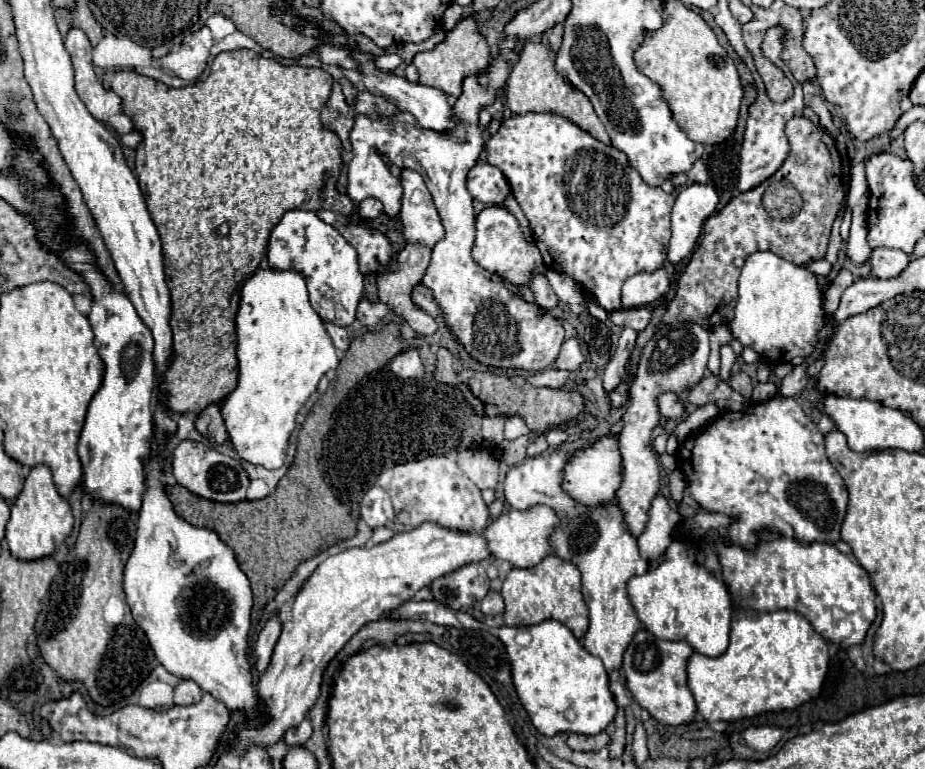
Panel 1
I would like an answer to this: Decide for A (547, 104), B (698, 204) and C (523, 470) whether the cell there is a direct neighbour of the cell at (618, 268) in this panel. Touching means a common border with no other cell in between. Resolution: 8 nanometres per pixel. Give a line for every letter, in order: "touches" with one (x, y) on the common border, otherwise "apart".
A: touches (570, 121)
B: touches (670, 226)
C: apart

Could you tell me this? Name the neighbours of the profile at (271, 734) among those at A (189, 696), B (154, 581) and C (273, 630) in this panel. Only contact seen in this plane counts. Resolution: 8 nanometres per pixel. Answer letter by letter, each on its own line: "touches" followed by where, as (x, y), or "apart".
A: apart
B: touches (257, 709)
C: touches (272, 651)

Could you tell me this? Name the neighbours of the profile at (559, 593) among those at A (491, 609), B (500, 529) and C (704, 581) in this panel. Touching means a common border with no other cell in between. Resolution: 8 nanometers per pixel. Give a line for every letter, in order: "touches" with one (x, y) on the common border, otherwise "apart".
A: touches (503, 602)
B: touches (533, 565)
C: apart

